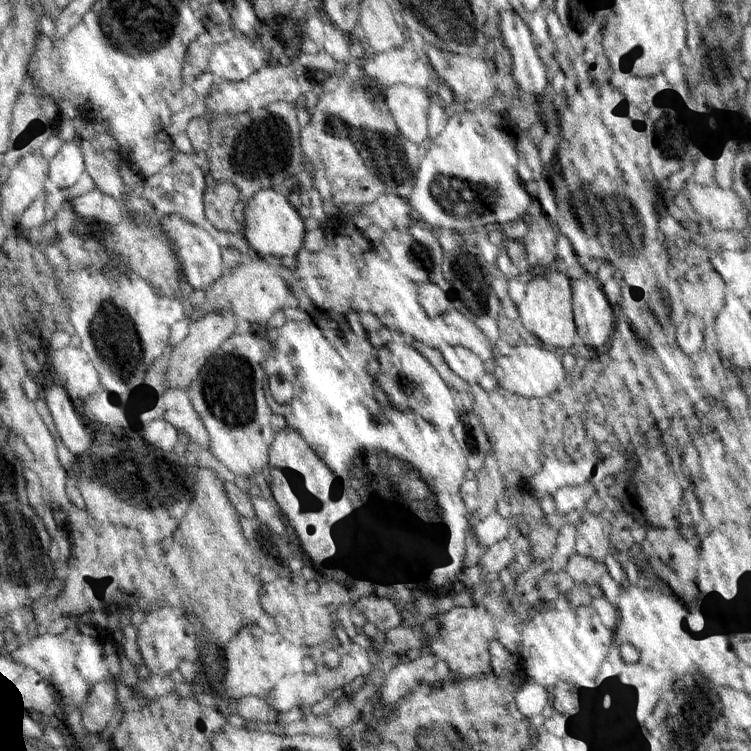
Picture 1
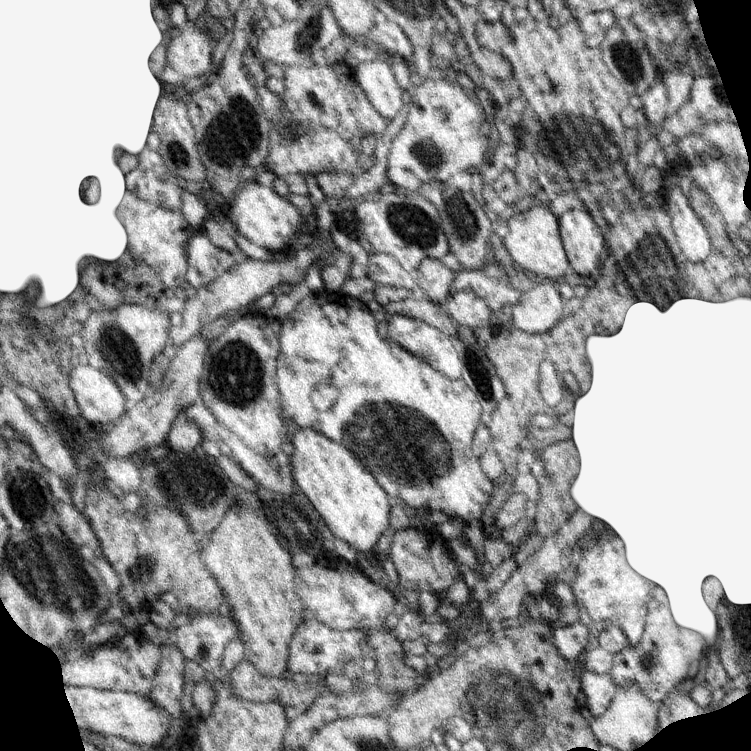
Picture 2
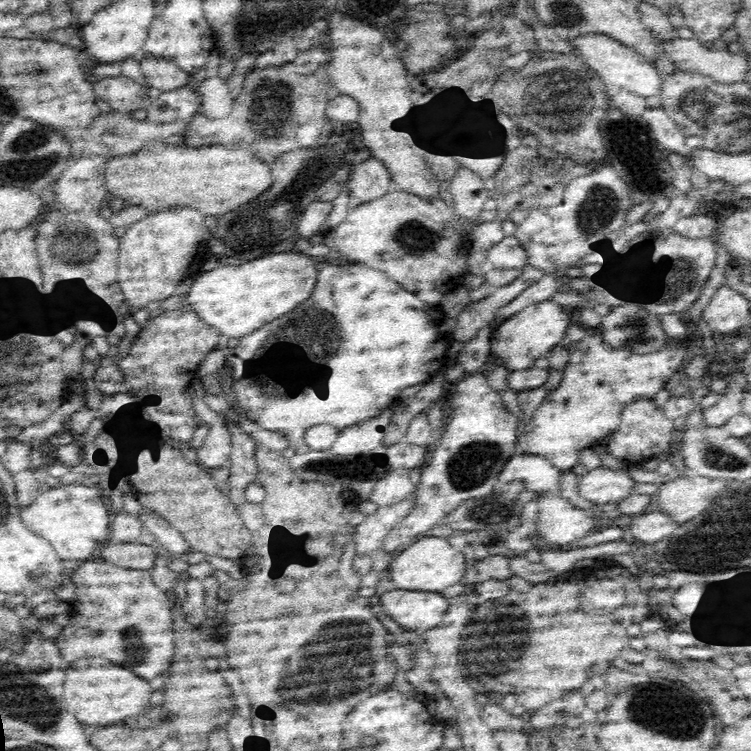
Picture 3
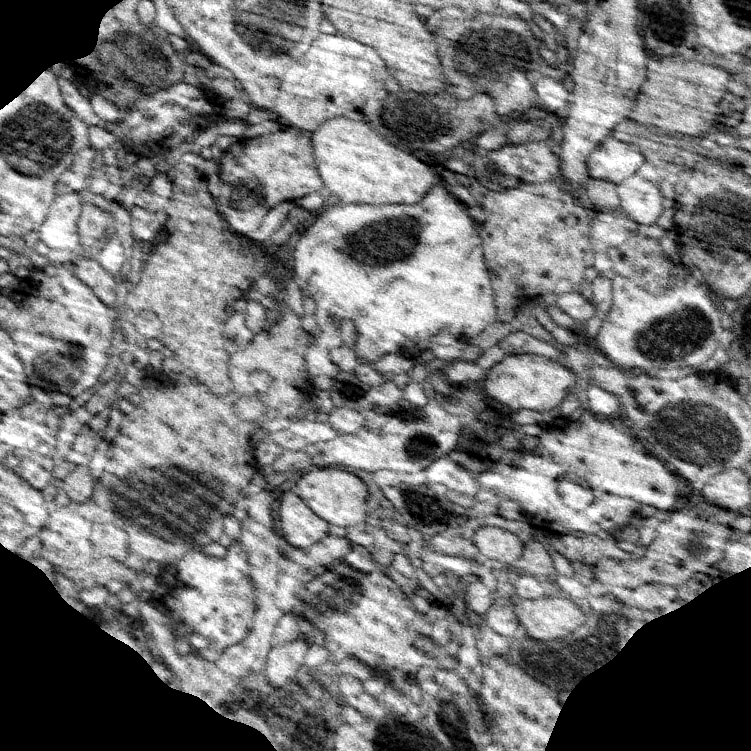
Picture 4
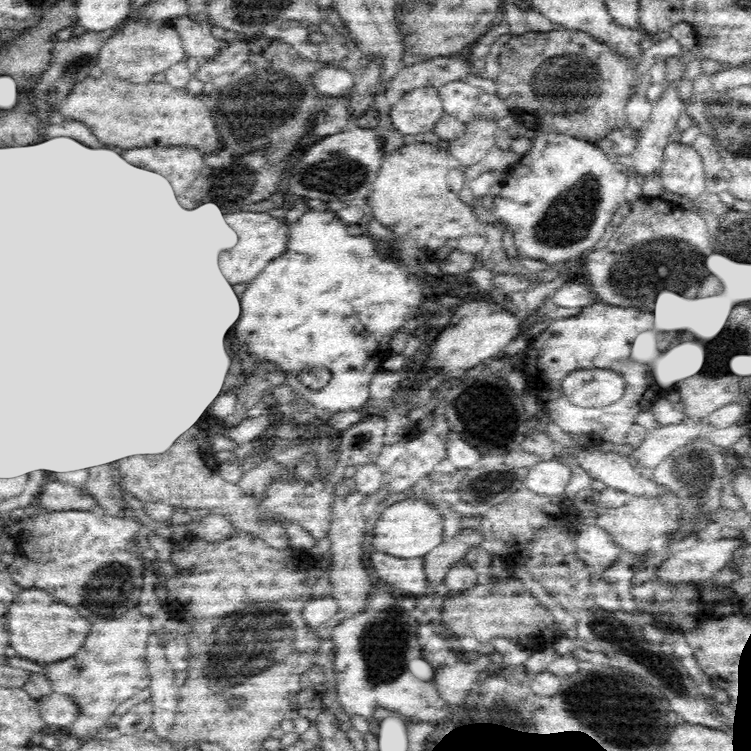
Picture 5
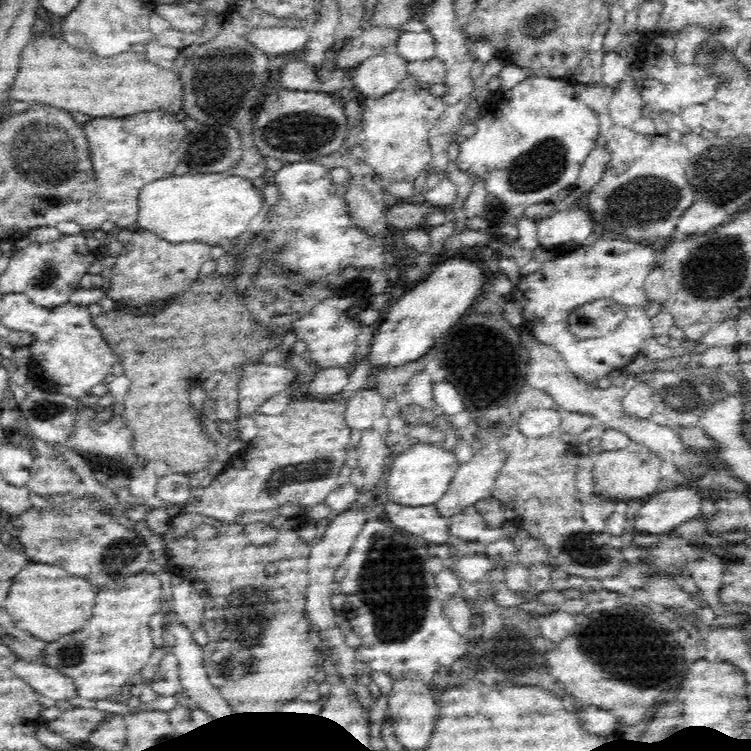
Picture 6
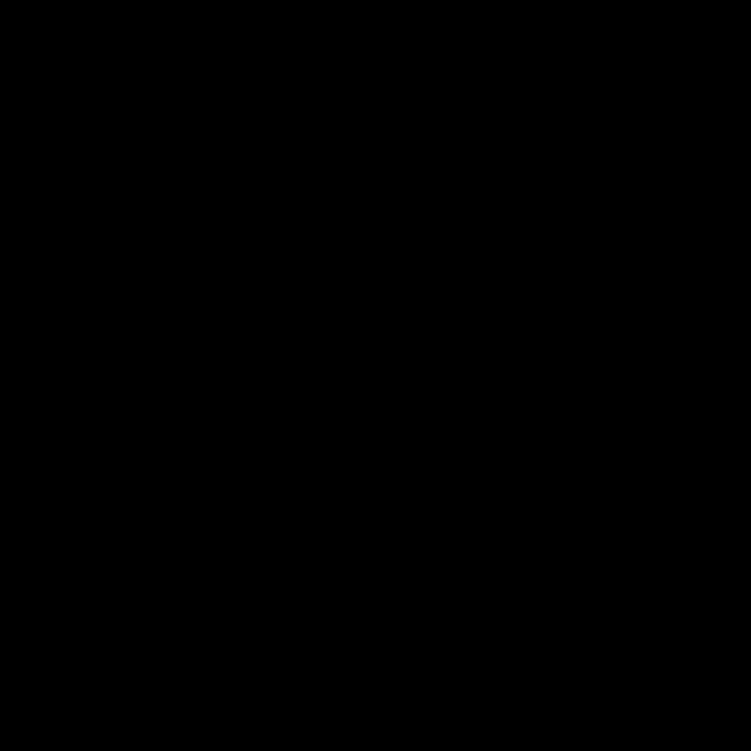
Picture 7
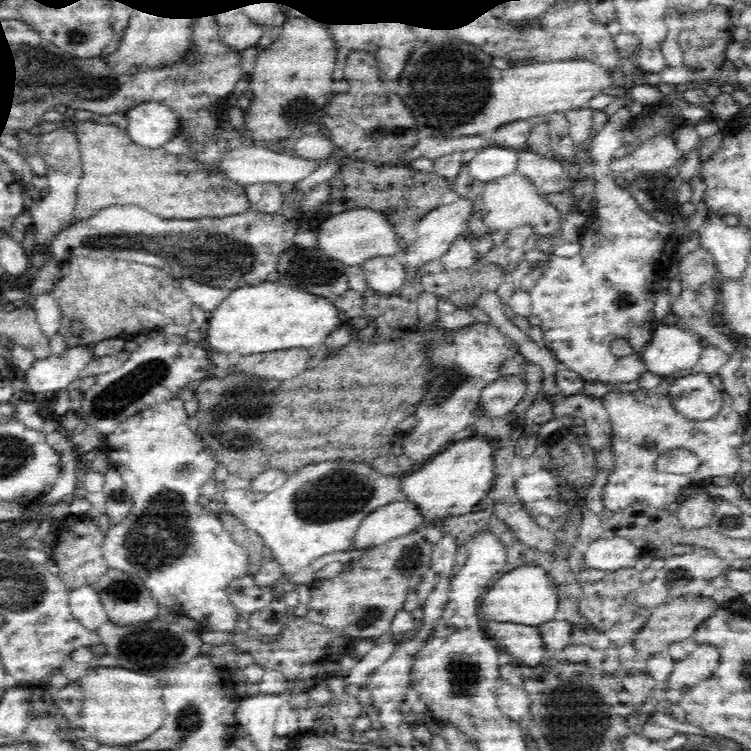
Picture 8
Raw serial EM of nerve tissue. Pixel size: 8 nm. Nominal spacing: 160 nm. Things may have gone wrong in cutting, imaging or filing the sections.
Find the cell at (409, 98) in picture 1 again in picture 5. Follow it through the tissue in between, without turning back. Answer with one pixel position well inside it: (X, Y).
(548, 479)

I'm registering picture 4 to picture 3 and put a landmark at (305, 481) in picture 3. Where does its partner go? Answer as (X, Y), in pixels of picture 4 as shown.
(287, 350)

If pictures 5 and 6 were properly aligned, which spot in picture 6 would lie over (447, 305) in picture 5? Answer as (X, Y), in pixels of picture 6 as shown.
(433, 256)

